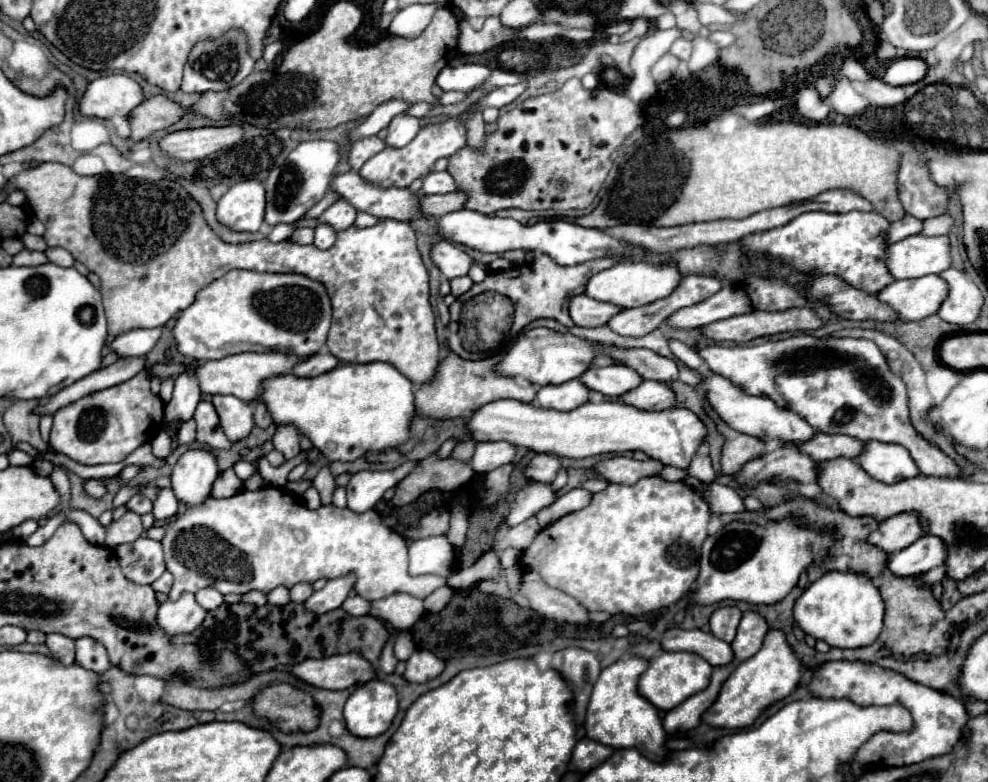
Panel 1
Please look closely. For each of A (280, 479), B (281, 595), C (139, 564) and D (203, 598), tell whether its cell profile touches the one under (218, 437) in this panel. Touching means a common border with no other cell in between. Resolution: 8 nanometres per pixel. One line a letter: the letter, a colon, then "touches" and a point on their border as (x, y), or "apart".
A: apart
B: apart
C: apart
D: apart

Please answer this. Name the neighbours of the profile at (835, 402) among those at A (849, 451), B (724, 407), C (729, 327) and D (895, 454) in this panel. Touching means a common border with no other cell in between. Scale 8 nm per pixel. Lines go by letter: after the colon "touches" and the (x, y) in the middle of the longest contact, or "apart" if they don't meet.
A: touches (841, 433)
B: touches (765, 396)
C: touches (731, 343)
D: touches (898, 445)

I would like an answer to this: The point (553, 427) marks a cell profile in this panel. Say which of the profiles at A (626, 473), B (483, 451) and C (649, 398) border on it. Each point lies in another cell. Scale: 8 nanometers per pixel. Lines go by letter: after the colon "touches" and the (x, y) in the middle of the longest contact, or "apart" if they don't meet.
A: touches (658, 460)
B: touches (498, 441)
C: touches (643, 409)

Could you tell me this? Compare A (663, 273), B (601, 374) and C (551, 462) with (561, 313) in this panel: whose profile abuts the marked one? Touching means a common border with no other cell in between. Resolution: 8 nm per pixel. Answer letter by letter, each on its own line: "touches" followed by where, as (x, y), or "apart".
A: touches (601, 271)
B: apart
C: apart

